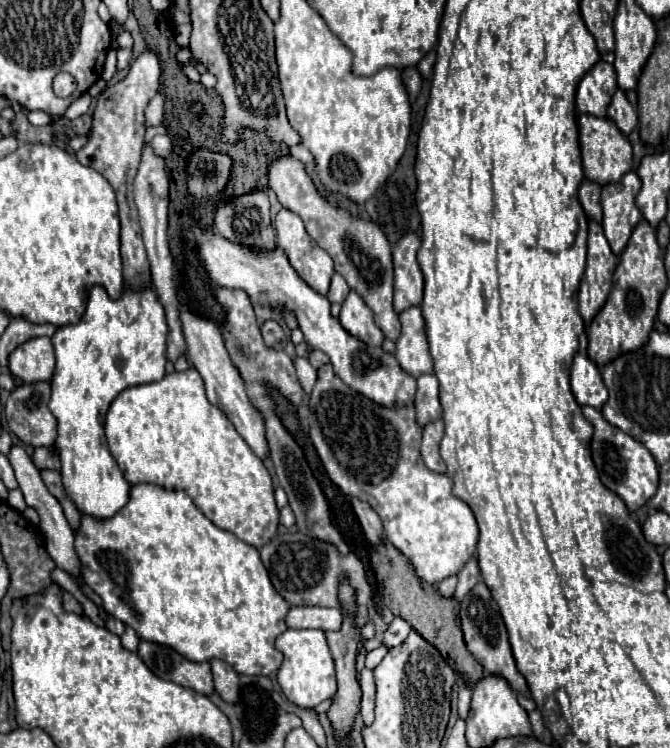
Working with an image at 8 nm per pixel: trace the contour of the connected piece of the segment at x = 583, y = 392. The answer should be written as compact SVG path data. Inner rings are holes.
M578 354L574 358L570 370L570 388L580 406L602 408L608 400L608 390L602 382L598 366L584 354Z

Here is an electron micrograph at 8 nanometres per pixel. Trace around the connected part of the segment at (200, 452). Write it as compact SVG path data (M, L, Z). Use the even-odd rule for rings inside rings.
M198 370L166 374L158 382L122 390L104 420L108 448L130 484L158 484L184 490L218 528L262 548L278 530L272 478L260 458L242 442L230 420L208 402Z

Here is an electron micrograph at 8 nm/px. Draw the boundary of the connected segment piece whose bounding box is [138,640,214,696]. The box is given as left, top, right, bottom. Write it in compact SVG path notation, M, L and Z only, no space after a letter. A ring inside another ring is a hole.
M140 640L138 656L162 680L170 680L178 686L192 688L206 696L214 692L214 680L208 662L190 662L172 648L146 640Z

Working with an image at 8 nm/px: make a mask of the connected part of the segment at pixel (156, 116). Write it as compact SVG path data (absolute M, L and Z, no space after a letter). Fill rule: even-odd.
M156 94L146 108L146 124L154 126L154 124L160 124L162 120L164 120L164 96Z

